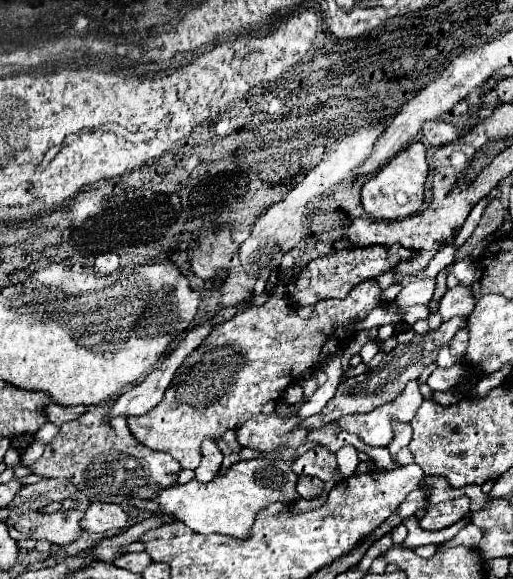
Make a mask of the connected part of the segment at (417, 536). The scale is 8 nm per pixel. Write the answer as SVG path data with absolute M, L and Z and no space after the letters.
M416 517L406 519L404 525L408 527L408 537L404 539L404 543L410 545L410 547L420 547L420 545L428 545L428 543L444 543L444 541L450 541L462 527L470 525L470 517L464 517L458 523L454 523L454 525L446 527L446 529L440 529L440 531L426 531L426 529L422 529Z

